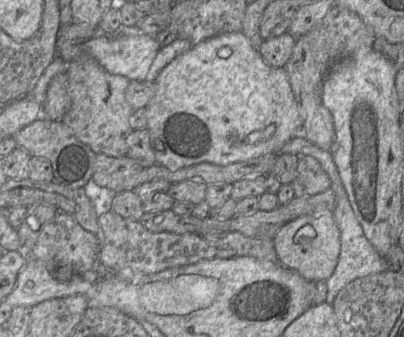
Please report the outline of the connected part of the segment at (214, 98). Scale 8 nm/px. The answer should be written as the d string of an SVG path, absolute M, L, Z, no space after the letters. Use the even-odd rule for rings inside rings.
M240 32L225 33L192 46L175 58L154 82L156 93L145 107L156 163L177 171L208 162L228 165L272 153L299 133L302 119L284 68L267 64Z

